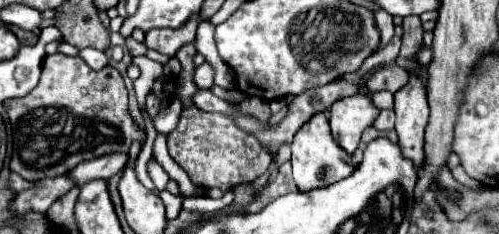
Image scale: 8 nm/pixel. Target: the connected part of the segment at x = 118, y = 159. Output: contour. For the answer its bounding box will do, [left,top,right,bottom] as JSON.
[68,154,128,186]

